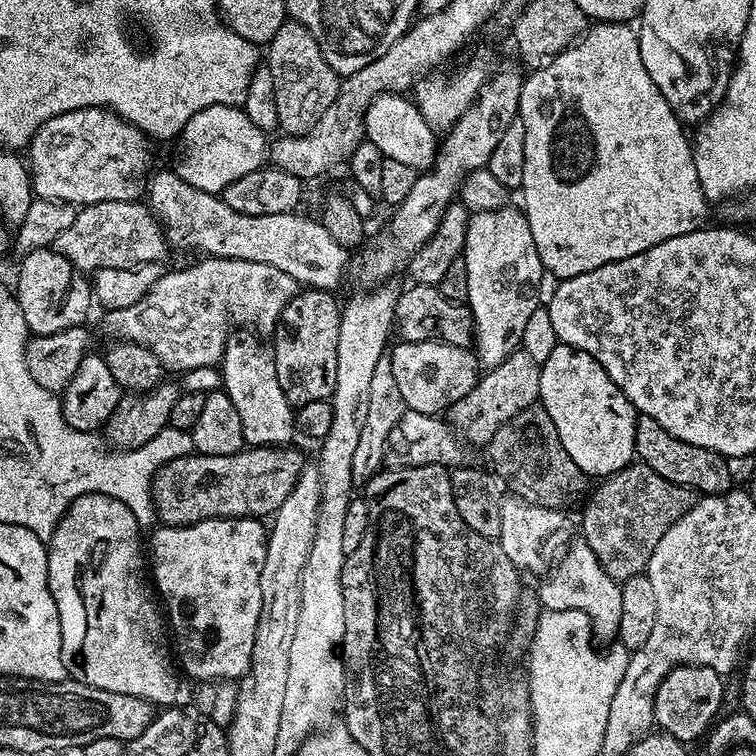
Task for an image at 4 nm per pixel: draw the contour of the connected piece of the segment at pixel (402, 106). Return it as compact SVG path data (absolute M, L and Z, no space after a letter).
M384 92L381 96L375 96L368 104L364 115L364 135L367 140L374 142L374 146L378 146L378 150L382 150L386 160L403 162L406 166L417 170L431 169L436 163L437 133L422 118L415 103L407 95Z

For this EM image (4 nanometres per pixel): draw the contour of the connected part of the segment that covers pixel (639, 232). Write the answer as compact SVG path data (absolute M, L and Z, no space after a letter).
M593 23L575 44L562 50L562 54L555 56L549 64L529 71L524 76L518 119L522 126L526 126L526 163L522 170L522 186L518 192L519 195L524 195L522 211L530 226L530 234L534 234L538 258L542 258L542 266L549 277L556 276L560 280L574 278L590 270L598 270L598 266L642 254L642 250L650 250L650 246L658 246L658 242L666 242L666 238L678 238L678 234L690 234L696 228L705 227L707 220L704 219L708 216L710 202L702 190L702 182L698 182L698 166L694 166L692 140L689 133L688 136L684 133L687 132L685 125L674 114L670 102L662 98L662 90L654 86L654 78L646 74L646 66L642 66L640 37L631 23Z

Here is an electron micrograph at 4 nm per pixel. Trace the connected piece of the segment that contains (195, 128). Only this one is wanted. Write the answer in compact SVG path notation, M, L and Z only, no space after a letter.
M215 104L204 107L190 118L176 138L172 170L184 182L210 194L220 194L230 182L263 167L268 138L237 105Z

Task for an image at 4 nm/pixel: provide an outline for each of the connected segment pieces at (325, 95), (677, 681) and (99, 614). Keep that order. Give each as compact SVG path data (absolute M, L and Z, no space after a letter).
M291 18L285 20L282 26L278 26L278 34L274 34L272 41L267 44L268 60L266 67L270 74L274 74L274 102L278 102L278 122L280 123L279 131L290 136L305 136L307 132L312 131L312 127L326 114L326 106L334 102L334 98L340 93L341 77L322 58L322 50L318 50L318 42L314 42L314 34L306 30L296 20Z
M680 664L672 668L670 674L662 678L662 686L658 686L658 694L654 698L652 718L655 727L681 742L696 740L700 735L701 739L721 715L720 707L724 704L724 680L725 677L721 673L706 666Z
M86 494L73 500L56 523L47 545L48 589L58 606L62 662L71 679L86 686L98 686L98 690L151 700L156 706L172 706L177 703L176 691L180 688L176 681L178 668L166 631L166 616L150 583L146 552L140 549L140 532L142 525L134 518L130 506L118 498L110 498L106 494Z

